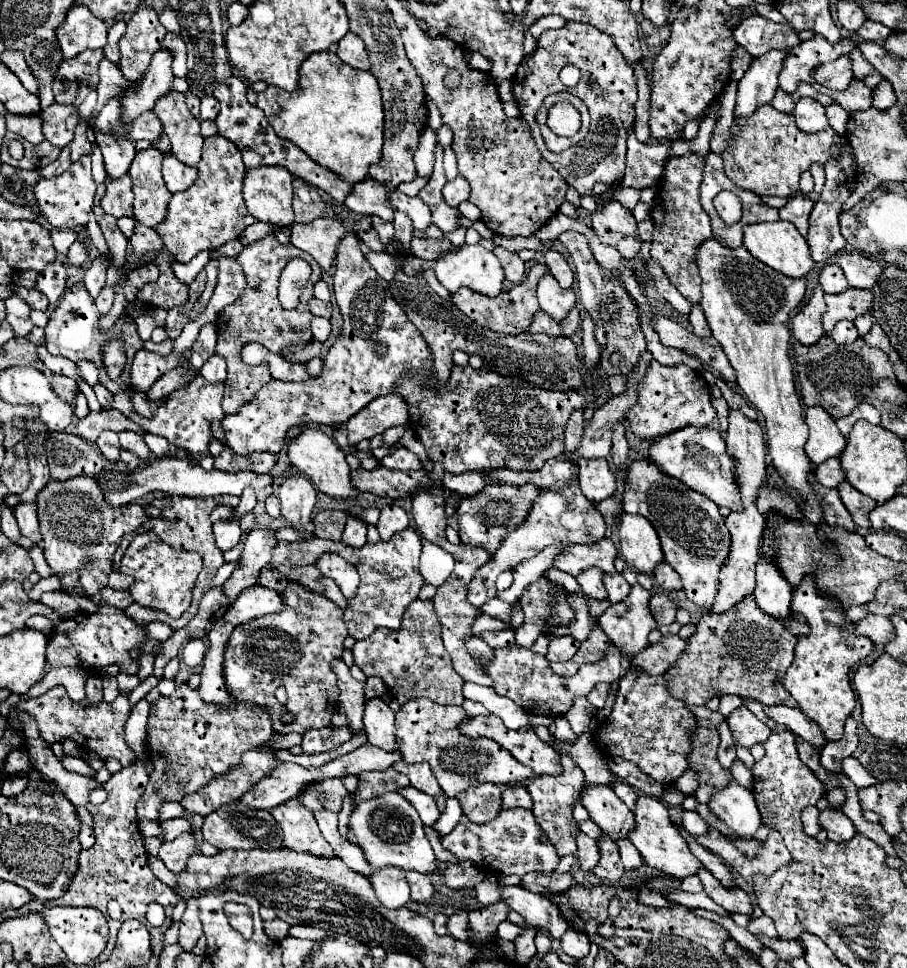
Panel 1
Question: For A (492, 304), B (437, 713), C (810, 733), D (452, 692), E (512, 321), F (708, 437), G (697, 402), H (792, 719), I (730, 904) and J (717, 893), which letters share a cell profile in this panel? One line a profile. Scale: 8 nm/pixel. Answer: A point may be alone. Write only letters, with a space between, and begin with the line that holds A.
A E
B
C H
D
F
G
I J

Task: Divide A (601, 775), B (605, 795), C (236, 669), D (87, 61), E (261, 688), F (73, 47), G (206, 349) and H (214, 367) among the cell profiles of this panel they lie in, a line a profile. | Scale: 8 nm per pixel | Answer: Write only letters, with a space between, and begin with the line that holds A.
A
B
C E
D
F
G
H

